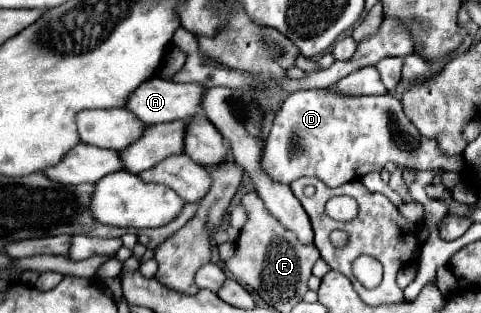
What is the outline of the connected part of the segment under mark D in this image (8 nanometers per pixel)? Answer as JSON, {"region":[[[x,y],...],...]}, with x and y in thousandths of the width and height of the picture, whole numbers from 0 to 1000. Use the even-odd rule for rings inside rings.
{"region":[[[642,284],[605,297],[568,380],[563,425],[551,450],[543,534],[580,585],[605,585],[622,565],[659,565],[684,597],[751,572],[767,546],[792,546],[805,514],[834,534],[967,540],[963,495],[917,495],[900,444],[884,444],[842,374],[834,323],[817,304],[771,304],[717,316],[676,284]]]}

